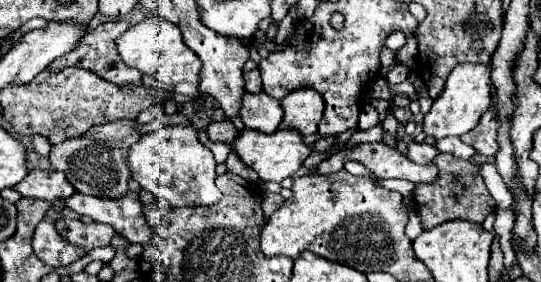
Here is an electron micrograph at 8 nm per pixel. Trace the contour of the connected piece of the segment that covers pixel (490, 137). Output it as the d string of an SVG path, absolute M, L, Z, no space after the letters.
M492 100L492 108L480 118L478 126L470 130L470 134L462 136L462 142L470 144L476 152L484 156L494 156L498 150L496 130L498 130L498 122L494 122L494 100Z

